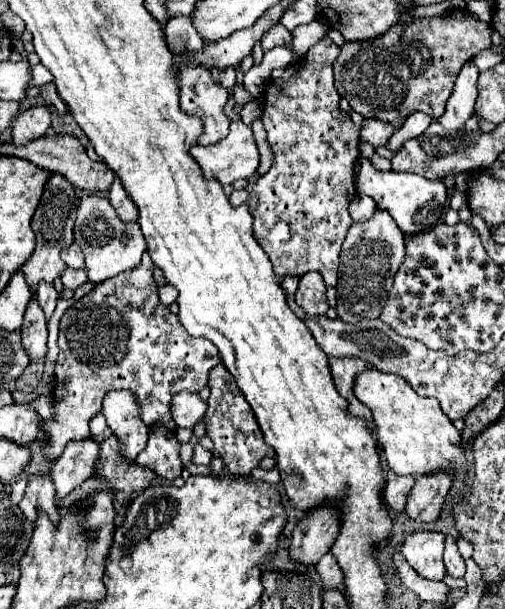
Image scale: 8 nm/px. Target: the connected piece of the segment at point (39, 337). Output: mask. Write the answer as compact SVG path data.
M31 301L27 307L21 337L29 361L39 361L47 355L47 321L37 301Z

